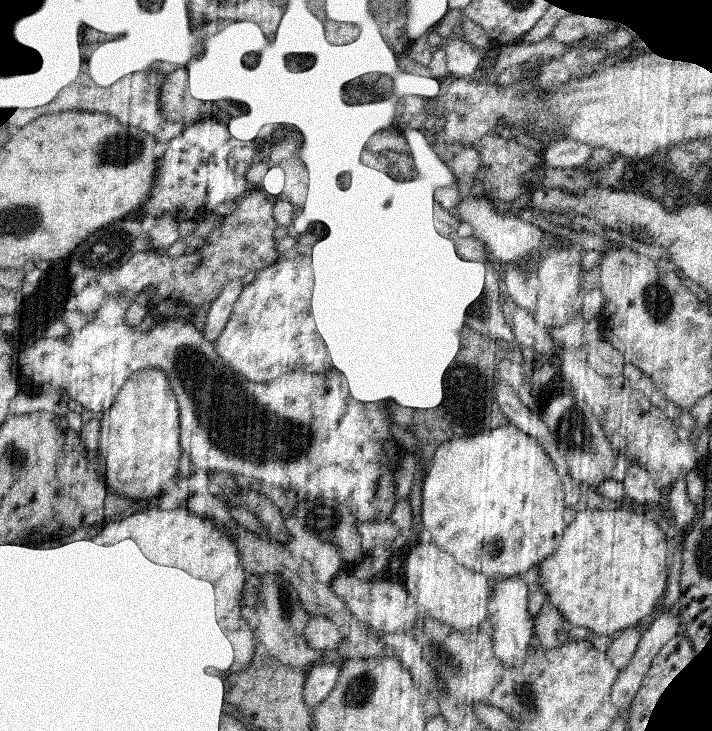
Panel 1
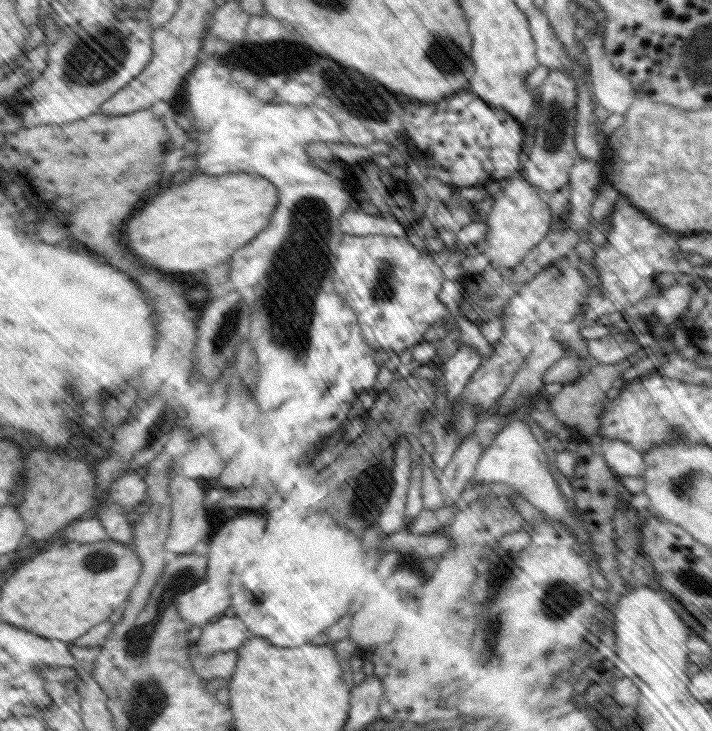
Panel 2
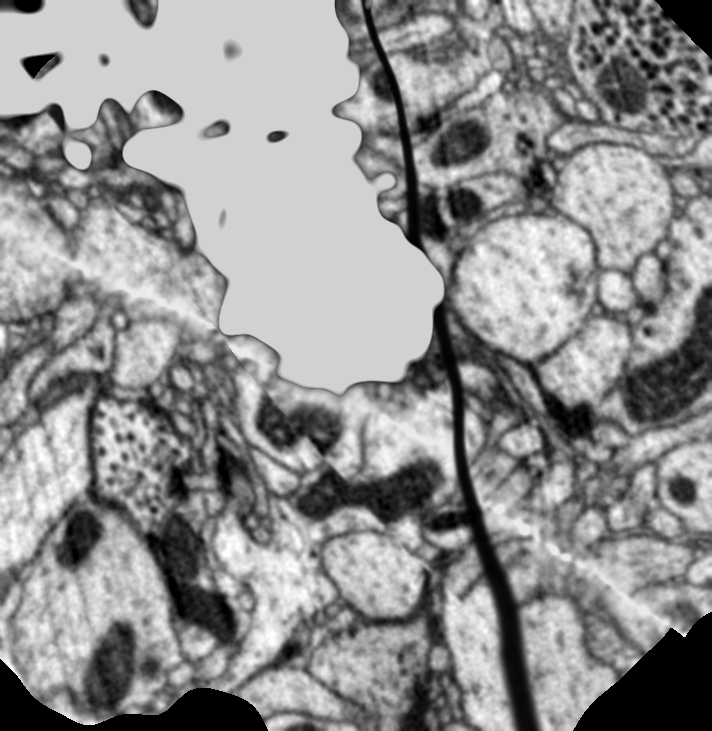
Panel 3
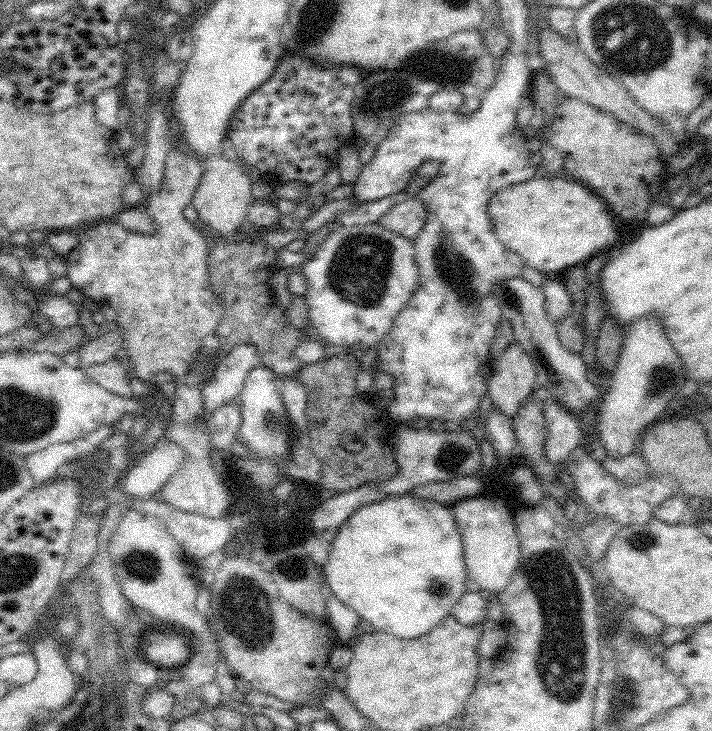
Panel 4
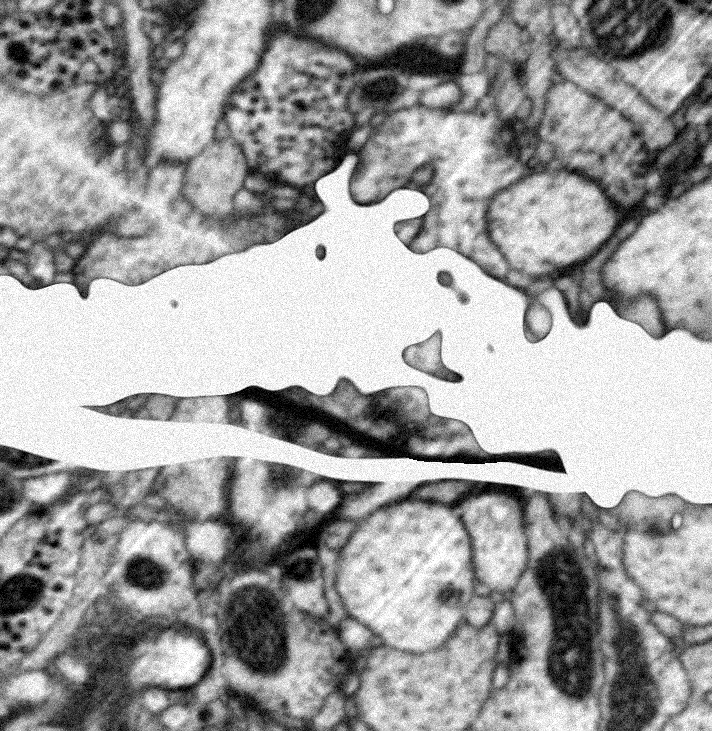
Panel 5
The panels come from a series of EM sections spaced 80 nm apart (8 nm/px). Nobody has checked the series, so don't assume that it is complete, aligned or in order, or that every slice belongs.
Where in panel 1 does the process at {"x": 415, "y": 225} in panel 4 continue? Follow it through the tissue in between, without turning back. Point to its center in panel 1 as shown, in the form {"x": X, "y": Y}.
{"x": 219, "y": 315}

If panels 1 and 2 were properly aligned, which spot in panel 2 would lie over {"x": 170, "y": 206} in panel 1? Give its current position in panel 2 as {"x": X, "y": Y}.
{"x": 429, "y": 137}

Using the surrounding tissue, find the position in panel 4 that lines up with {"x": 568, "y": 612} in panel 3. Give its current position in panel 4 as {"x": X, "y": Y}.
{"x": 705, "y": 384}

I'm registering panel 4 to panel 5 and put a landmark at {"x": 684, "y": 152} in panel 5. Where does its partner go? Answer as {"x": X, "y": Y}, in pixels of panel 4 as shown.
{"x": 692, "y": 168}

